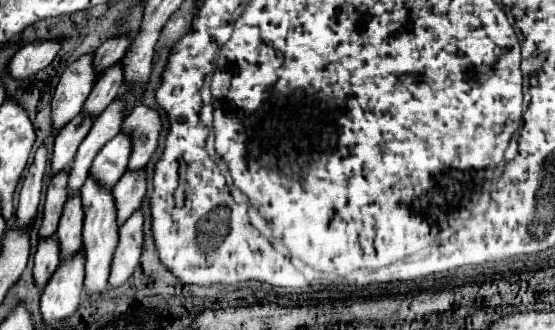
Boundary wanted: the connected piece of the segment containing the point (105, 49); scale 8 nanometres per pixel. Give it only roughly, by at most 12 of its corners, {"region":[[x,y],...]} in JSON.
{"region":[[130,38],[106,40],[94,54],[94,72],[102,76],[124,58]]}

